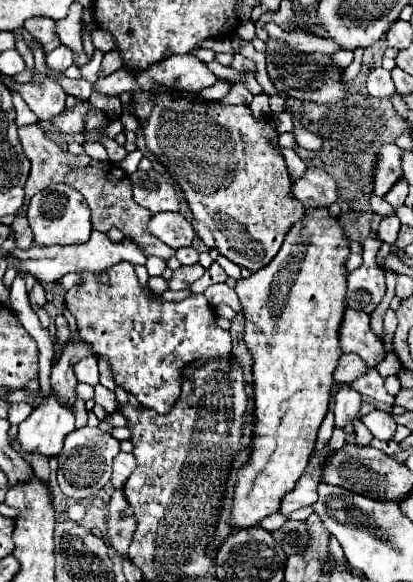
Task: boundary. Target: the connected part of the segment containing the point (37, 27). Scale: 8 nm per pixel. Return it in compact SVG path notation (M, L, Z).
M34 16L30 20L26 20L24 28L32 34L32 38L42 40L42 46L46 48L46 52L52 52L56 46L60 46L60 38L56 34L56 22L46 18L46 16Z

